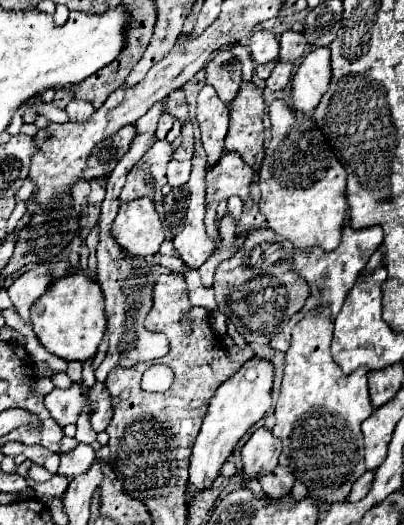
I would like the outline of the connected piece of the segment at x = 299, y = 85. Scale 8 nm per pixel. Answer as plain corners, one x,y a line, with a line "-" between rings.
329,47
313,49
297,73
293,75
293,109
299,113
313,113
321,95
331,83
331,51

